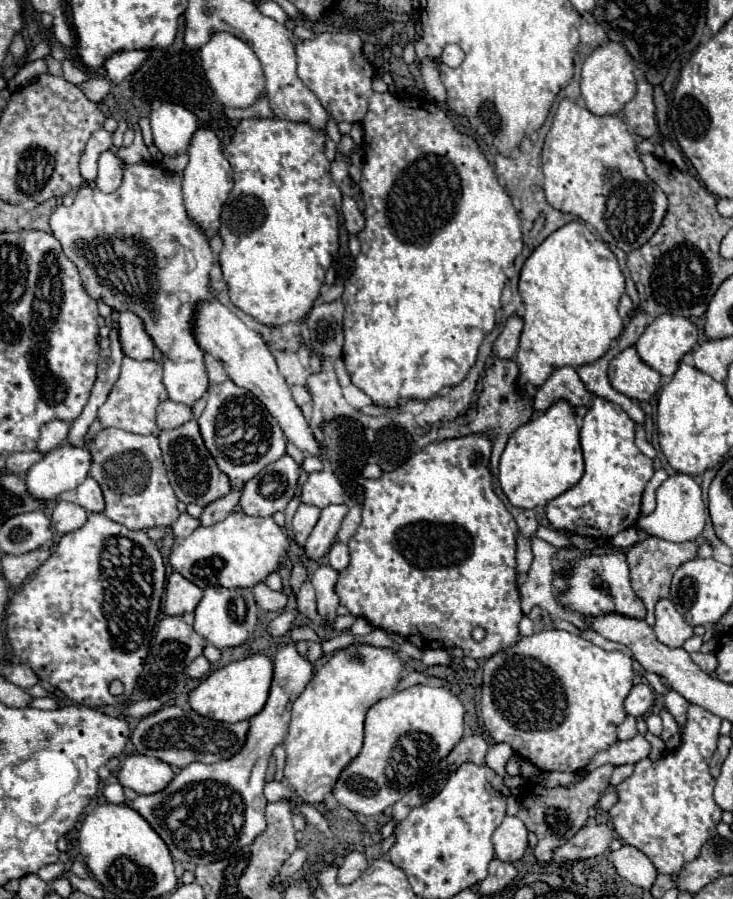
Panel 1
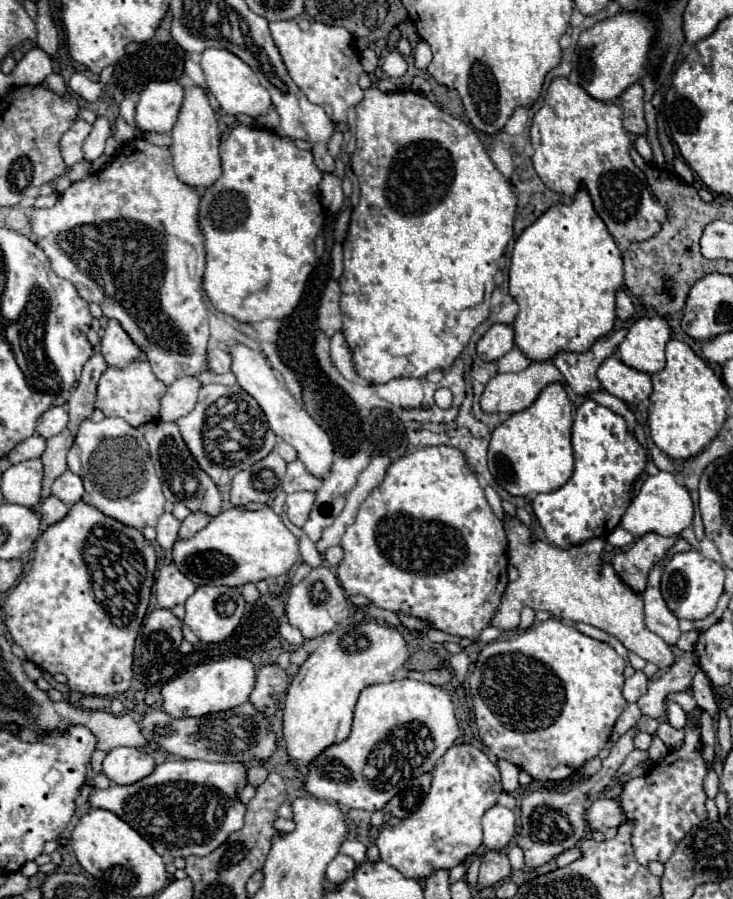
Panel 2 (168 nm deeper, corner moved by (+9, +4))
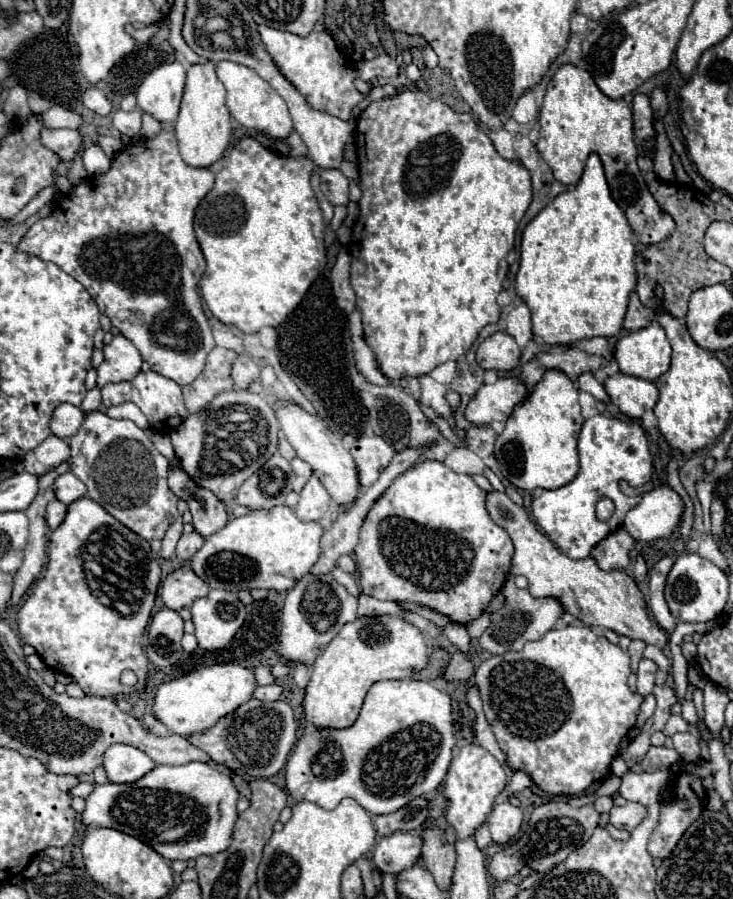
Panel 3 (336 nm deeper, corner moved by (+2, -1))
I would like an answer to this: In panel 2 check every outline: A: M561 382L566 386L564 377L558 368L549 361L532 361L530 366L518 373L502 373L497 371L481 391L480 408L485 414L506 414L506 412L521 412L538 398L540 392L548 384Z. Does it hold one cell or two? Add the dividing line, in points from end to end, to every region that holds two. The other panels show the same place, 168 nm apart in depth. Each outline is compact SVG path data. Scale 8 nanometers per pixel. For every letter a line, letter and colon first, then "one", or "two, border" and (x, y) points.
A: one

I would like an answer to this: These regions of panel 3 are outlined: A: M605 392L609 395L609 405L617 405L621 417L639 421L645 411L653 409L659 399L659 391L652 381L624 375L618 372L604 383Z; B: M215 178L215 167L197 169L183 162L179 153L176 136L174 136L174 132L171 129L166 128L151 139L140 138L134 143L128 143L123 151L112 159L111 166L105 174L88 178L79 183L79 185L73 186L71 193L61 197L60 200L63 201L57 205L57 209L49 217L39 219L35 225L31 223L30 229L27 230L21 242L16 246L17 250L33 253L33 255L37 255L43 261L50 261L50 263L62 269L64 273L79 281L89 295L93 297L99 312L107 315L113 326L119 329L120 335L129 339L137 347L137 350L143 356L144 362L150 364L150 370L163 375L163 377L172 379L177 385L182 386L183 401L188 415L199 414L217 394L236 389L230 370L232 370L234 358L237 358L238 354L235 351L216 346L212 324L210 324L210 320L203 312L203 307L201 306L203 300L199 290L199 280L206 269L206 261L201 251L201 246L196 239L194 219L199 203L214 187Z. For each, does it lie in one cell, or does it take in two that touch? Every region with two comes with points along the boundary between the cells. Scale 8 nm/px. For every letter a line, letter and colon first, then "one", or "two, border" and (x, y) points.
A: one
B: two, border (216, 346), (206, 356), (202, 370), (191, 382), (182, 386)

